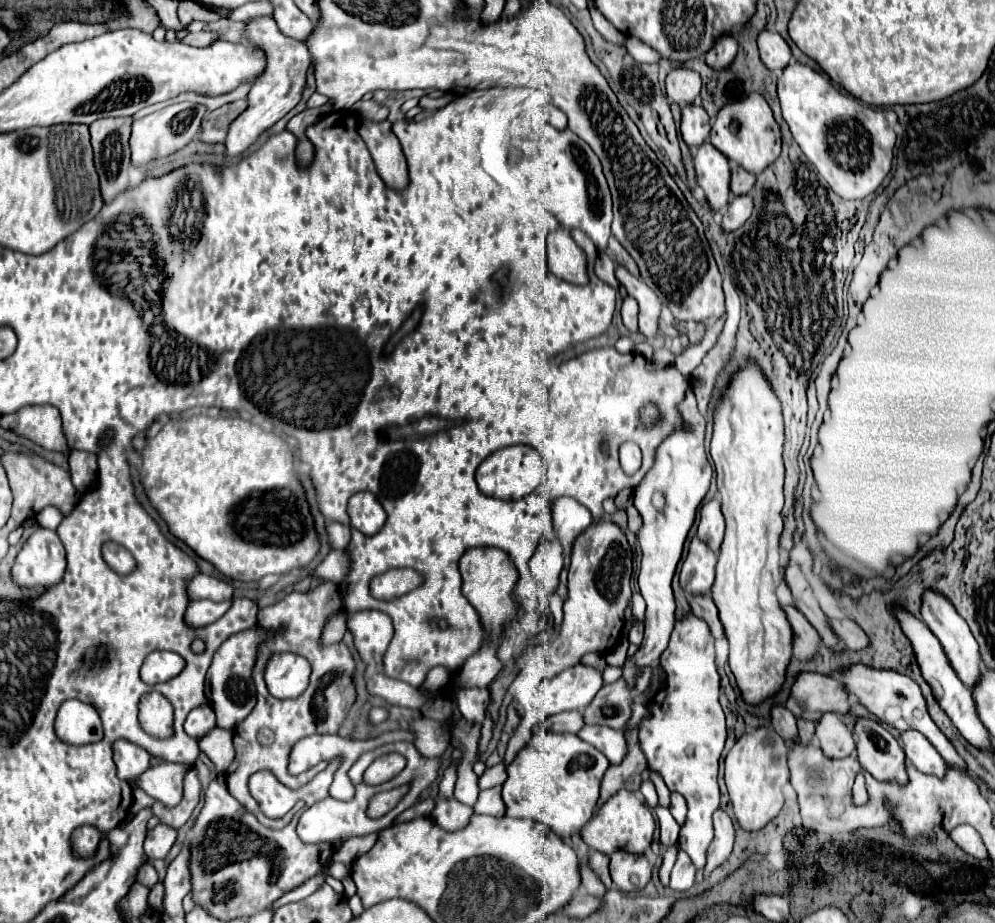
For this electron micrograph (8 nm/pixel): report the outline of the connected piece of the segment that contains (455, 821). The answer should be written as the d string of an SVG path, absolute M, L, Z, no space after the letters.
M438 798L434 810L430 812L430 818L442 826L444 830L460 830L460 826L468 824L468 818L472 816L472 808L458 802L456 798Z

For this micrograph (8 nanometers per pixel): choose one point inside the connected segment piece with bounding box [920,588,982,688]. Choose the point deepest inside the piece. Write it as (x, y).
(947, 625)

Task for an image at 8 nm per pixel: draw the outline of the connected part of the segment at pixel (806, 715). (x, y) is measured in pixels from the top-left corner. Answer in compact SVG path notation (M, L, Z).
M800 672L794 678L786 706L794 716L818 722L820 716L828 710L846 714L850 708L850 696L846 694L842 682L832 676Z

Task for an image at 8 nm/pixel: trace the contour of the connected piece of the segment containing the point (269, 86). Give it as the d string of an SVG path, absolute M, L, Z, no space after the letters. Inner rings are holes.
M258 16L248 20L246 38L252 46L260 48L266 58L266 68L252 82L252 90L248 94L248 108L230 124L226 136L226 154L236 156L242 154L252 142L274 122L278 122L284 114L288 114L302 98L302 90L306 86L306 72L310 68L310 58L304 42L284 36L272 16Z

